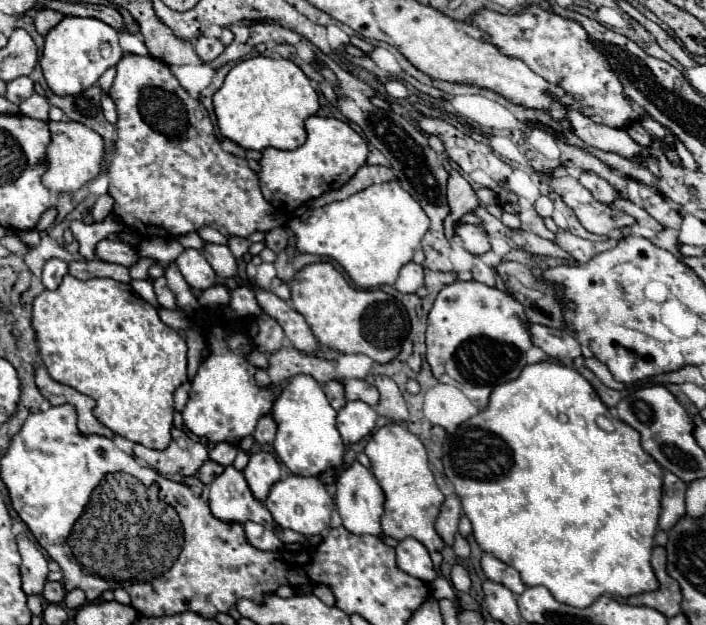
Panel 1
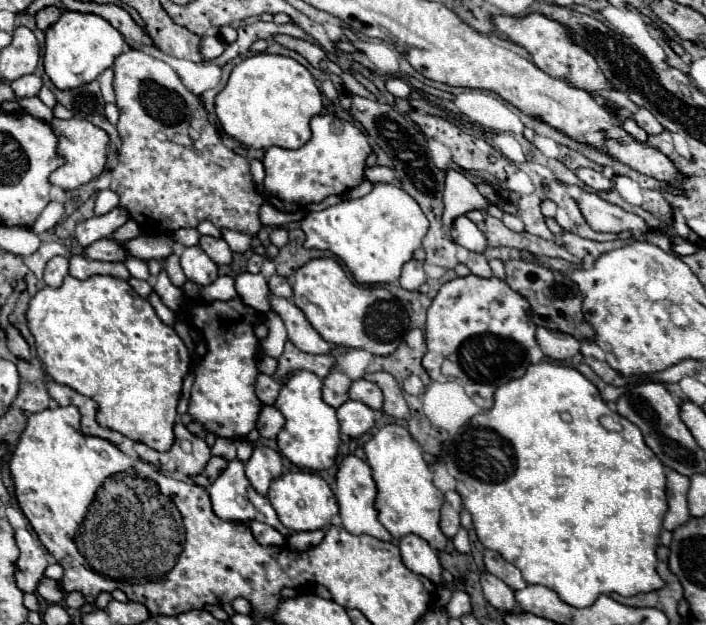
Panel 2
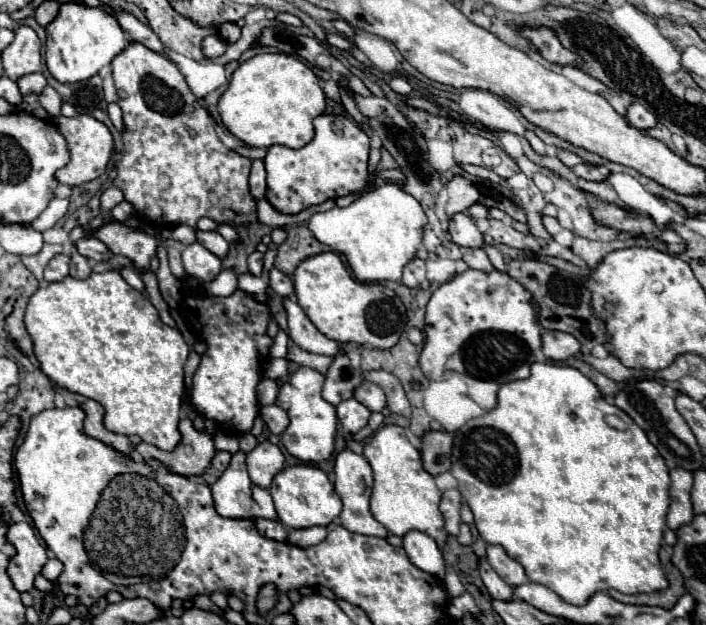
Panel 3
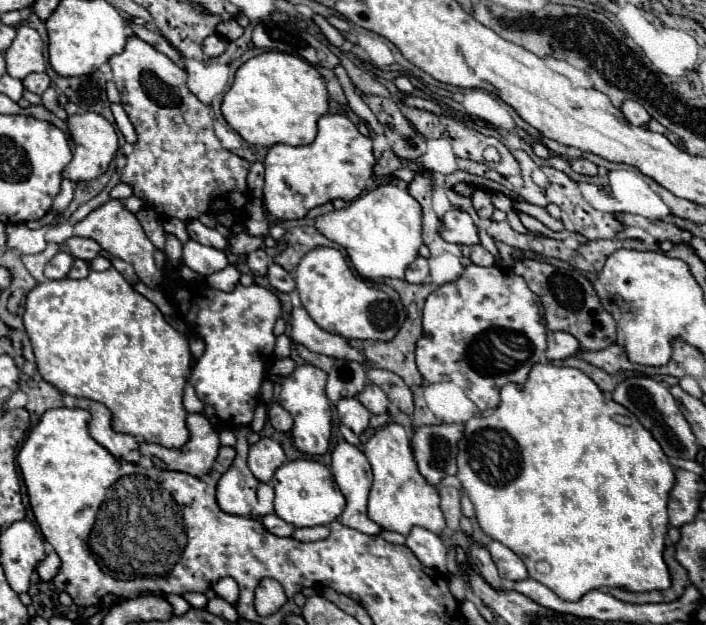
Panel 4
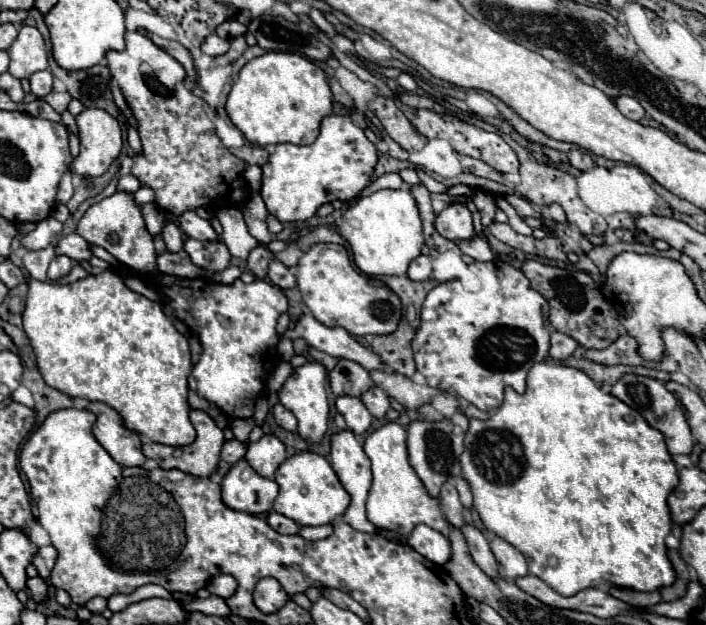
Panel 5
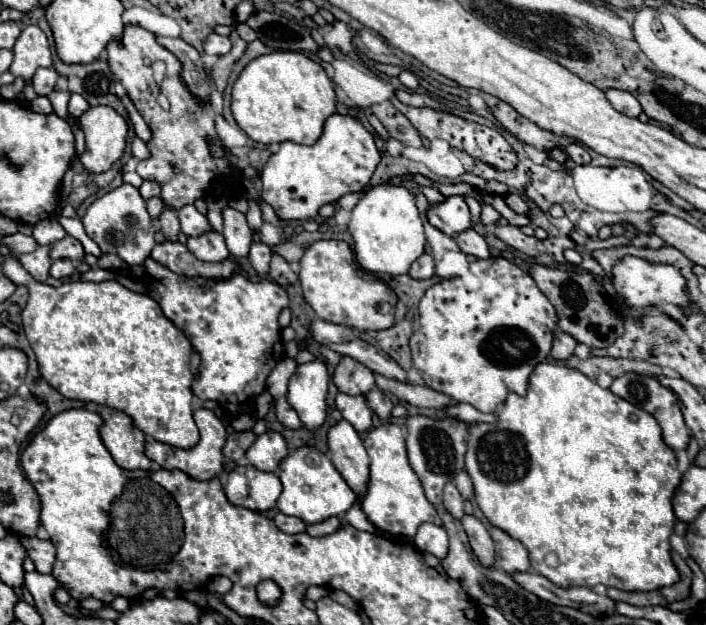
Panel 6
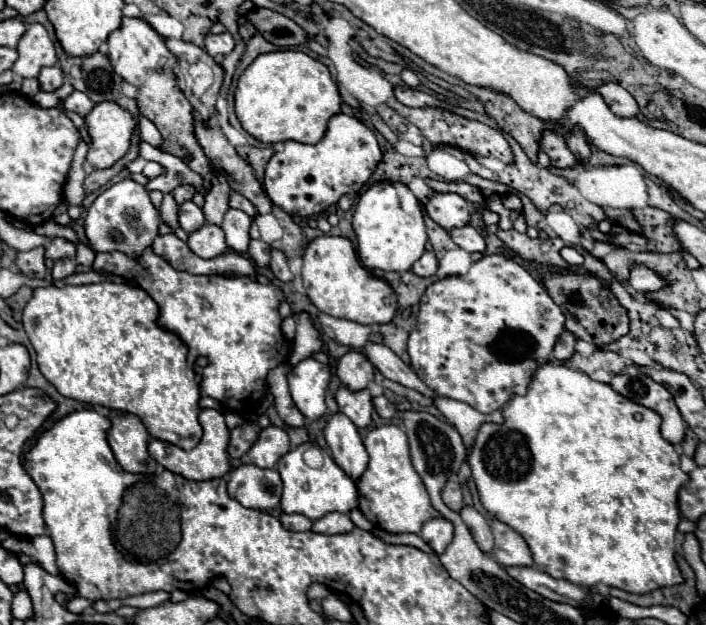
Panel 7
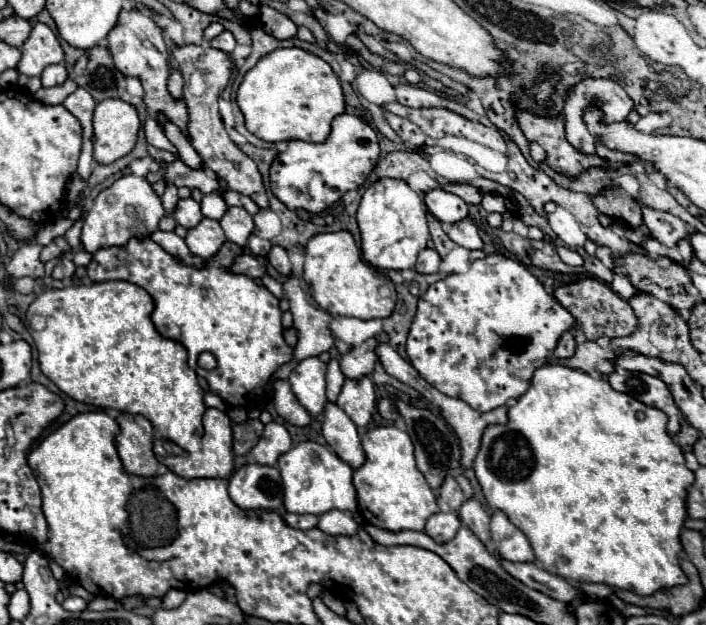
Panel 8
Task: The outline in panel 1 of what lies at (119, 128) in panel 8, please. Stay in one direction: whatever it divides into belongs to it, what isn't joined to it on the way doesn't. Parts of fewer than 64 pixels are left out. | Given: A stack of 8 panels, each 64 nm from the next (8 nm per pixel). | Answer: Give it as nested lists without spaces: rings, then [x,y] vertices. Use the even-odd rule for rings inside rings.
[[[68,120],[68,122],[48,122],[48,126],[50,126],[50,134],[52,134],[52,142],[50,142],[48,154],[46,154],[50,168],[42,176],[42,184],[48,190],[74,192],[100,174],[102,158],[104,158],[104,140],[92,128],[86,128],[84,124],[78,124],[78,122],[72,122],[72,120]]]

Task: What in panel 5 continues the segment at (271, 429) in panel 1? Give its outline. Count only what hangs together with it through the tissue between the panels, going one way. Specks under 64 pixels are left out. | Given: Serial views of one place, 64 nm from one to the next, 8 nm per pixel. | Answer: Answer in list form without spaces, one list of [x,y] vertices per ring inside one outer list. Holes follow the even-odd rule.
[[[276,404],[276,406],[274,406],[274,418],[276,418],[276,422],[278,422],[282,428],[286,428],[286,430],[290,430],[290,432],[296,432],[296,428],[298,428],[296,416],[294,416],[288,408],[284,408],[282,404]]]

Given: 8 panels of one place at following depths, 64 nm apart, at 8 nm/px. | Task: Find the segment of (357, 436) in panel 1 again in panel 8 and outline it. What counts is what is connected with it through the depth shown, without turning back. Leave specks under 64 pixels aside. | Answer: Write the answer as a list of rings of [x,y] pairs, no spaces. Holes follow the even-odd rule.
[[[368,376],[358,380],[346,378],[336,404],[350,416],[356,426],[366,426],[376,412],[376,390],[372,380]]]

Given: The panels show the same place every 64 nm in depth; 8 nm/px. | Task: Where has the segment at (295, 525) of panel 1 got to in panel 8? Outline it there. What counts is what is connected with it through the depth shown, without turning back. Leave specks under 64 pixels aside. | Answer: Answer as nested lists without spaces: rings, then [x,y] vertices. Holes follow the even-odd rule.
[[[310,440],[300,442],[278,458],[278,470],[282,472],[284,506],[288,512],[320,516],[332,508],[342,512],[354,512],[358,508],[356,490],[352,486],[352,468],[327,446]]]

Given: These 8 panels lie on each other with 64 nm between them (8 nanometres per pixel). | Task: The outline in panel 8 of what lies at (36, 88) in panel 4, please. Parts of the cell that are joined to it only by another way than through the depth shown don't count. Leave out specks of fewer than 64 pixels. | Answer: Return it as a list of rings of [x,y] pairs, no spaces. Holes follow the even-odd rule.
[[[52,64],[42,72],[42,86],[62,86],[68,80],[64,64]]]

